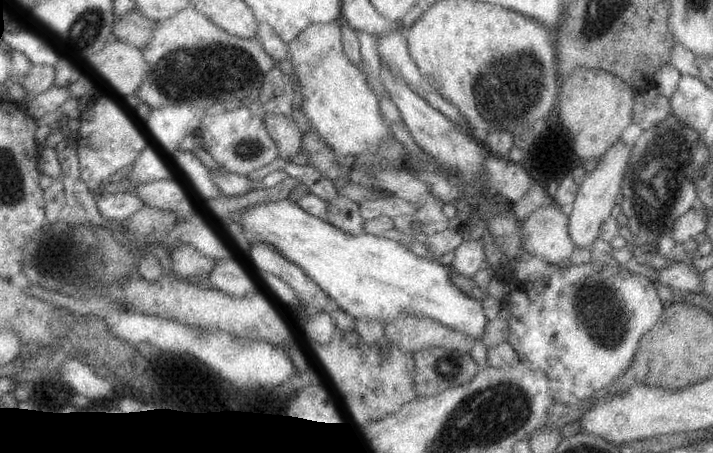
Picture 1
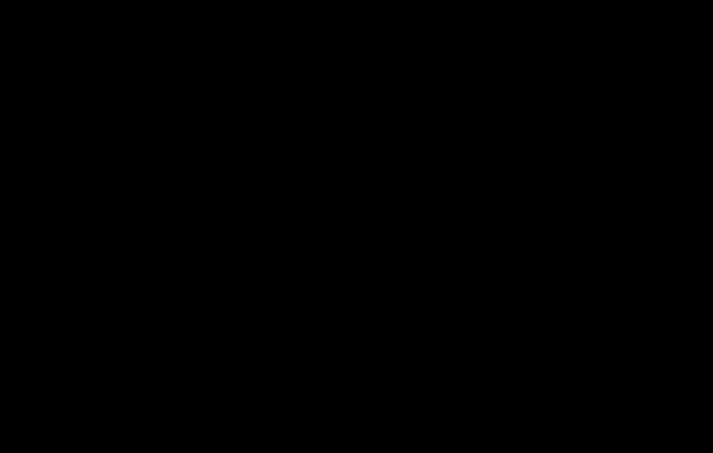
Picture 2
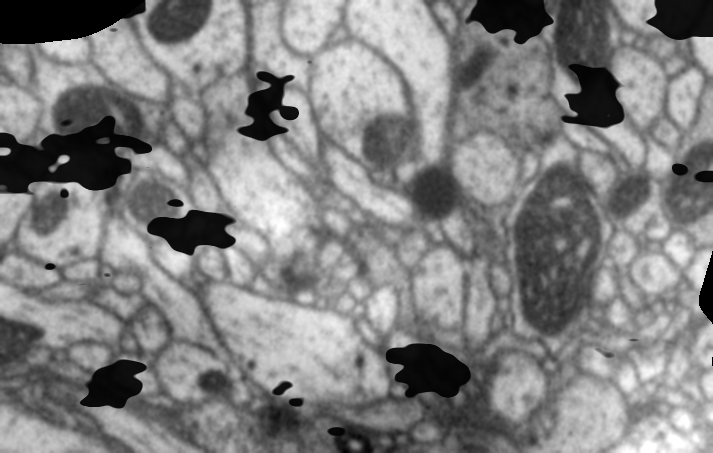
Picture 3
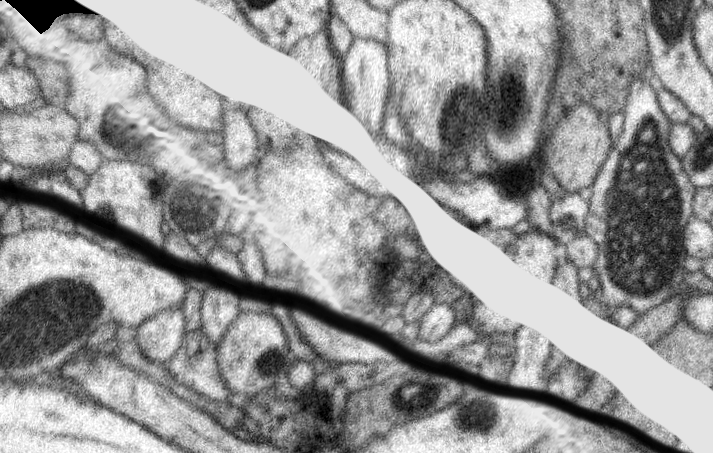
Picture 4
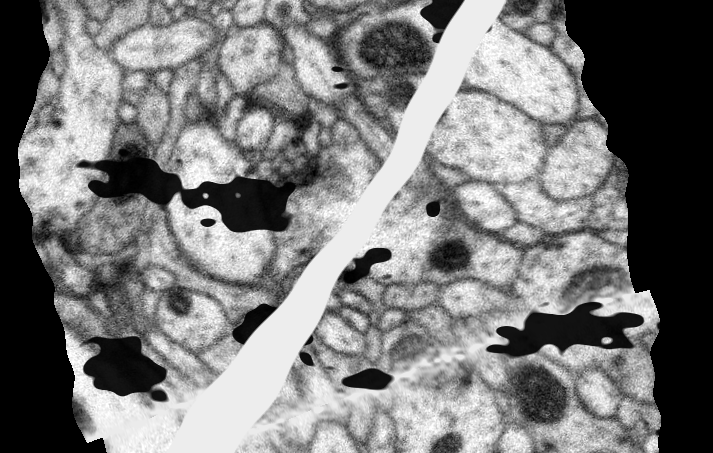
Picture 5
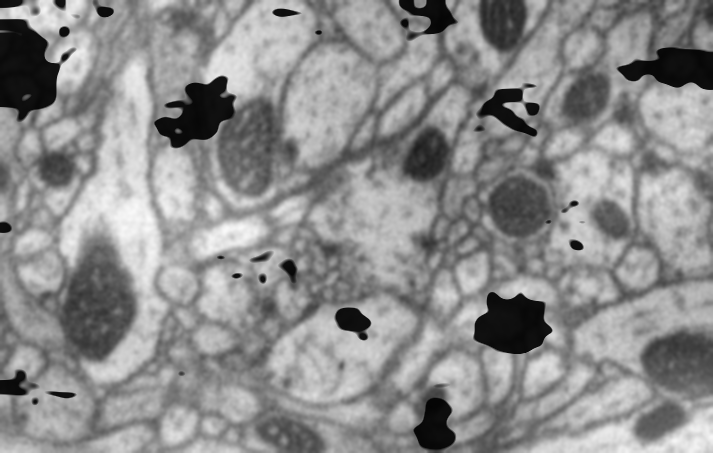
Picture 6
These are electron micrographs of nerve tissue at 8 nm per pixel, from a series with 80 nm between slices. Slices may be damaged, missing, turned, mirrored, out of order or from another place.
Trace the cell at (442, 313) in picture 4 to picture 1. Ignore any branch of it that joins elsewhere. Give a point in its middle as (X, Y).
(470, 255)

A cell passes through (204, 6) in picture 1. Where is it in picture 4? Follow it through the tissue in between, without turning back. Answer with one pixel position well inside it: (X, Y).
(172, 76)

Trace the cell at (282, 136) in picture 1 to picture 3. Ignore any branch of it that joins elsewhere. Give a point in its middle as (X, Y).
(159, 158)

